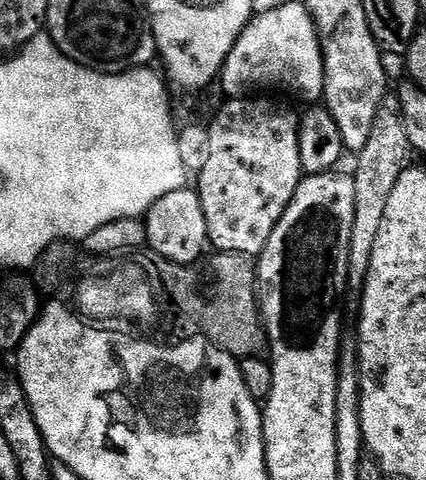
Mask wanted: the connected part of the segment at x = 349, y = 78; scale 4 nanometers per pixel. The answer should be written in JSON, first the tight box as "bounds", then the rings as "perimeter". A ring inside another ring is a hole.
{"bounds":[315,19,384,153],"perimeter":[[[315,19],[316,31],[320,34],[320,48],[324,54],[324,94],[323,106],[334,117],[338,125],[340,142],[352,153],[359,153],[370,137],[374,117],[380,111],[384,99],[384,63],[380,60],[382,48],[377,43],[368,19]]]}

